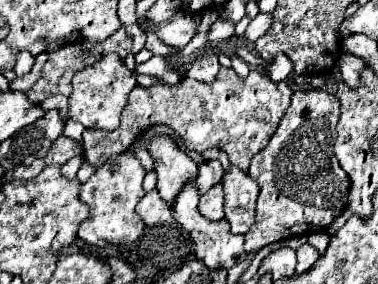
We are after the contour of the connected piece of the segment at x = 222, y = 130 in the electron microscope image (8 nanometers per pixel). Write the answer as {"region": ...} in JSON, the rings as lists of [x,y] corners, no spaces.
{"region":[[[225,67],[219,69],[213,83],[201,83],[201,81],[185,77],[179,81],[179,85],[173,85],[173,87],[171,85],[153,85],[149,89],[135,87],[127,97],[127,105],[121,113],[121,125],[117,131],[85,129],[85,133],[83,133],[85,153],[83,155],[93,167],[101,167],[111,155],[117,155],[117,153],[131,149],[131,145],[139,139],[139,135],[143,135],[143,131],[147,131],[149,127],[167,125],[185,141],[185,145],[189,149],[193,149],[197,153],[203,153],[207,149],[221,149],[229,155],[229,159],[235,167],[239,167],[241,171],[247,171],[251,157],[255,153],[259,153],[261,149],[265,149],[269,137],[277,131],[277,121],[281,121],[281,117],[285,115],[285,109],[289,107],[291,95],[293,95],[293,87],[289,87],[287,81],[273,83],[259,69],[251,69],[251,73],[245,79],[241,79],[241,77],[237,77],[237,73],[233,69],[225,69]]]}

